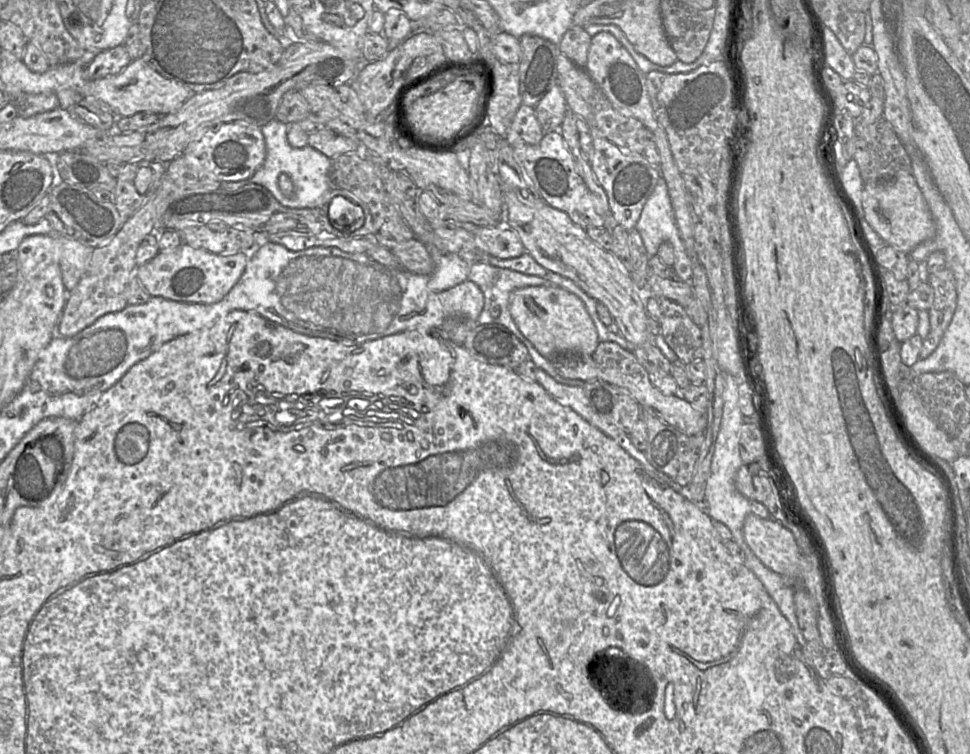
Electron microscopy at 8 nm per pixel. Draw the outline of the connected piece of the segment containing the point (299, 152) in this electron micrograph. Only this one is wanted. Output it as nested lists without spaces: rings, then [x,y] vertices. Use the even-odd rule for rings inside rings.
[[[276,118],[261,127],[265,139],[266,157],[262,166],[255,174],[237,182],[221,182],[226,190],[236,190],[249,183],[254,183],[266,188],[274,198],[284,207],[292,209],[312,209],[321,207],[327,202],[330,192],[330,181],[328,177],[330,158],[317,151],[310,145],[303,148],[292,147],[287,140],[287,125]],[[281,173],[287,174],[295,187],[293,196],[285,196],[278,186],[278,177]]]

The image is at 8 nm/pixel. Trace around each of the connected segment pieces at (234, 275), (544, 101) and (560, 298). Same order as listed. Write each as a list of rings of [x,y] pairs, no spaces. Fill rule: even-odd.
[[[182,243],[174,250],[160,251],[153,259],[137,267],[136,276],[151,295],[166,299],[212,304],[224,298],[236,285],[245,271],[250,254],[214,254]]]
[[[555,84],[535,106],[535,114],[544,134],[560,132],[567,110],[564,94],[560,86]]]
[[[557,285],[514,290],[510,295],[509,311],[524,337],[549,361],[560,355],[590,355],[600,342],[584,303],[575,294]]]

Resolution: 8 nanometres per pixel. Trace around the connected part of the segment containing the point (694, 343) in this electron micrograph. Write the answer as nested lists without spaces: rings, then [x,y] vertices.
[[[664,297],[659,299],[661,315],[658,319],[661,334],[678,359],[686,364],[691,383],[704,383],[706,367],[703,362],[701,327],[697,326],[684,307]]]

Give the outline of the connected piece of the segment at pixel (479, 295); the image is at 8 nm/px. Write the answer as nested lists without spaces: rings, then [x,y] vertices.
[[[470,280],[440,292],[438,298],[446,318],[466,318],[477,322],[484,307],[483,292]]]

